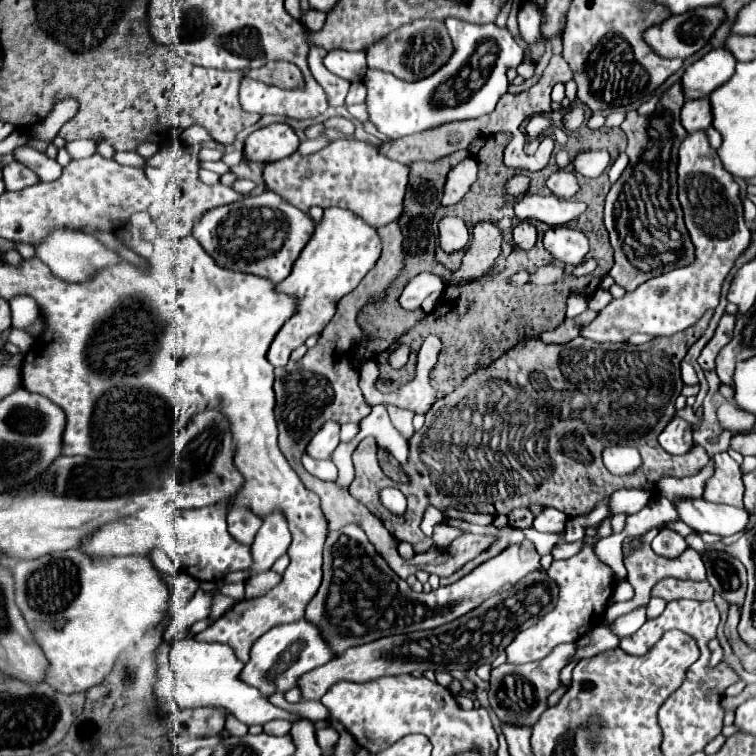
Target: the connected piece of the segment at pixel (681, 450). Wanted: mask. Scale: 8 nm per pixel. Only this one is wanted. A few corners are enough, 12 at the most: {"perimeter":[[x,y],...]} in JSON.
{"perimeter":[[675,416],[659,436],[671,454],[693,446],[691,424]]}

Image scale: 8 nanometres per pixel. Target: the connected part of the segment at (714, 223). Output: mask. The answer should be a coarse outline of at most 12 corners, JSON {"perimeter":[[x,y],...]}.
{"perimeter":[[685,100],[679,202],[695,260],[613,298],[581,335],[623,343],[693,326],[751,240],[739,184]]}

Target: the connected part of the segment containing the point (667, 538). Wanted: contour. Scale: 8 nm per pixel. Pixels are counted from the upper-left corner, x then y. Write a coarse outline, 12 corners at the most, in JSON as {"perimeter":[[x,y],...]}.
{"perimeter":[[659,532],[655,554],[679,558],[687,544],[675,532]]}

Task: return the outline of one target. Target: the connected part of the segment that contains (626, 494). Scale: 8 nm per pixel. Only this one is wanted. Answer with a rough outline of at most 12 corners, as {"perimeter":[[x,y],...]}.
{"perimeter":[[627,488],[611,494],[611,516],[635,514],[649,490]]}

